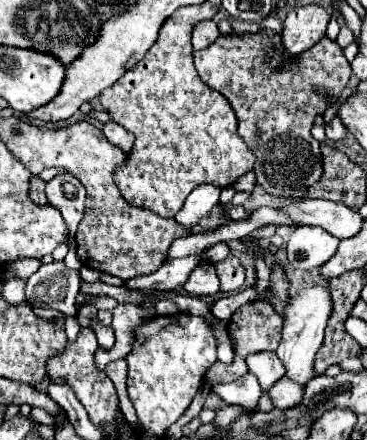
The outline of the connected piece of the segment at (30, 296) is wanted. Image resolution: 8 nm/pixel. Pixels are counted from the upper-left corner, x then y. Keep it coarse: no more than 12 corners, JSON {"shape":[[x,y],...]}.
{"shape":[[61,261],[27,279],[27,301],[77,315],[81,277]]}

